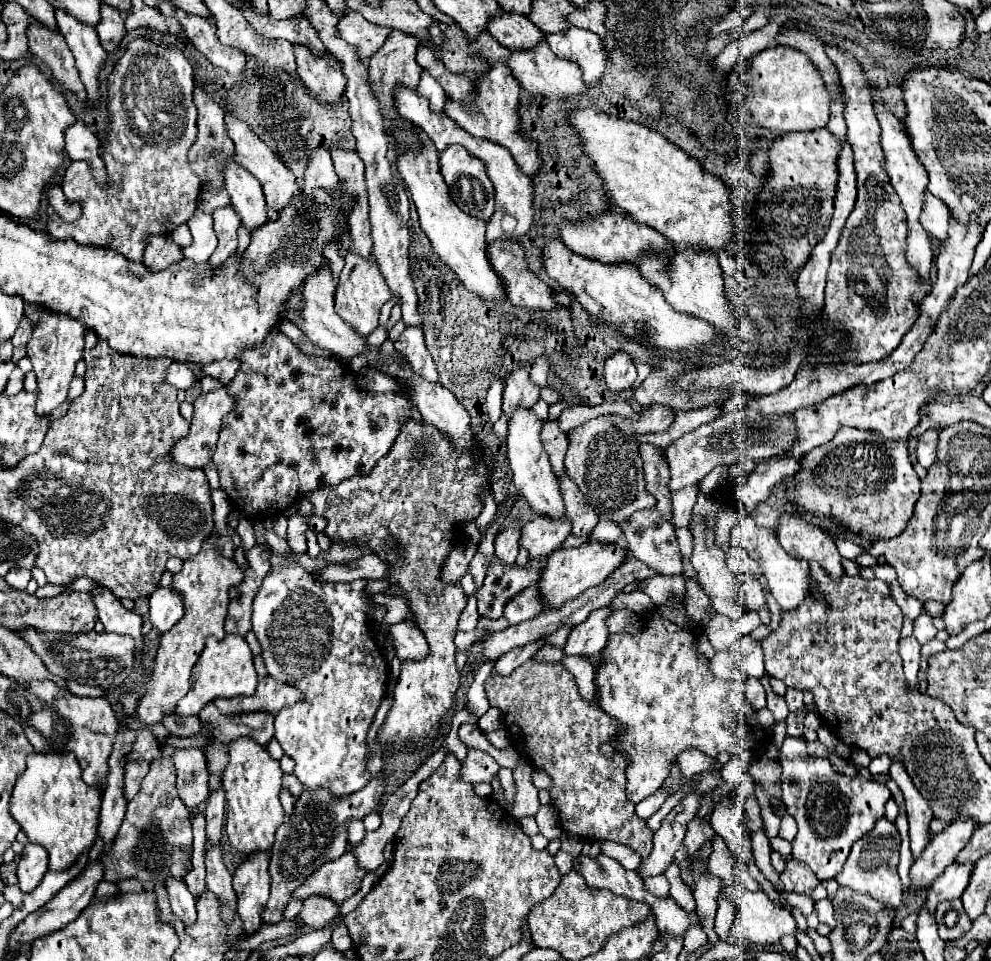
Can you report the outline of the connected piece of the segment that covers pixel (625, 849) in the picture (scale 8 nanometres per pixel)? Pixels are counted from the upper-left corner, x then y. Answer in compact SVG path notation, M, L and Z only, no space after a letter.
M599 842L601 846L601 852L607 854L607 856L613 856L625 870L633 870L633 872L639 872L641 868L641 856L635 854L635 850L631 850L629 846L623 846L623 844L617 844L617 842Z

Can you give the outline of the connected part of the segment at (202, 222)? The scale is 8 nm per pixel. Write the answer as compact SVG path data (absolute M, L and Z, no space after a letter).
M197 210L193 214L193 218L187 222L187 226L191 228L193 244L183 248L183 254L195 263L207 262L209 256L213 254L213 250L217 248L217 236L213 232L211 214L207 214L203 210Z

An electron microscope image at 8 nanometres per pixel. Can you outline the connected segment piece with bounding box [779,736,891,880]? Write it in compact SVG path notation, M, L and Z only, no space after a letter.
M785 738L779 750L779 764L783 768L783 804L799 828L795 840L791 842L793 858L805 862L819 880L835 878L849 856L851 846L861 838L861 834L867 834L879 818L885 816L885 802L891 792L885 784L877 784L861 776L849 778L847 774L835 772L827 758L809 756L801 738Z

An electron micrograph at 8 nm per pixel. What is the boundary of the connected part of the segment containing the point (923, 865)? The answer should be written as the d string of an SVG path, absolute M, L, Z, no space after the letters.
M957 820L957 822L951 822L949 828L945 828L943 832L935 834L931 844L911 866L911 872L909 872L911 888L913 890L929 888L935 882L935 878L949 864L953 864L953 858L959 854L961 846L965 846L965 842L971 838L973 828L975 828L975 822Z

